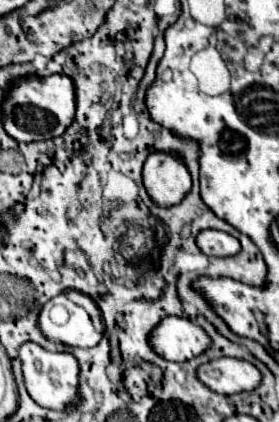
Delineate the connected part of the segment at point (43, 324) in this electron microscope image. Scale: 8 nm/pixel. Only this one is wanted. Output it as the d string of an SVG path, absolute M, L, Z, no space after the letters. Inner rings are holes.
M57 295L43 305L39 327L45 337L71 347L93 347L103 337L103 333L95 331L87 311L67 295Z

